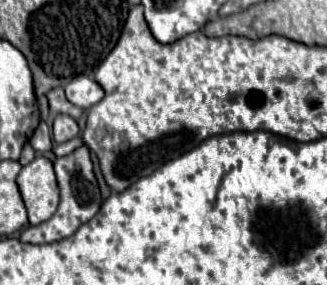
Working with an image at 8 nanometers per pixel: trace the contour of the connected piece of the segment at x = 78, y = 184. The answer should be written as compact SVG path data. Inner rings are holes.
M86 144L78 146L74 152L62 156L62 158L56 158L54 160L54 172L56 172L58 186L60 186L60 206L50 220L46 220L38 226L24 228L20 234L22 242L48 244L48 242L56 242L56 240L62 240L66 236L72 236L78 230L78 226L88 222L100 210L102 196L100 196L100 188L98 188L98 182L94 176L92 154L90 154L90 148Z

